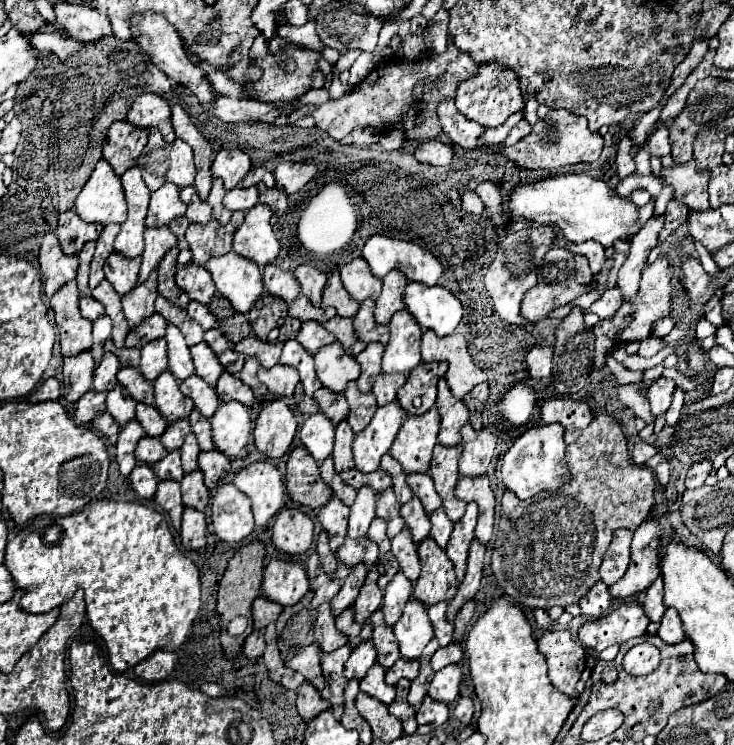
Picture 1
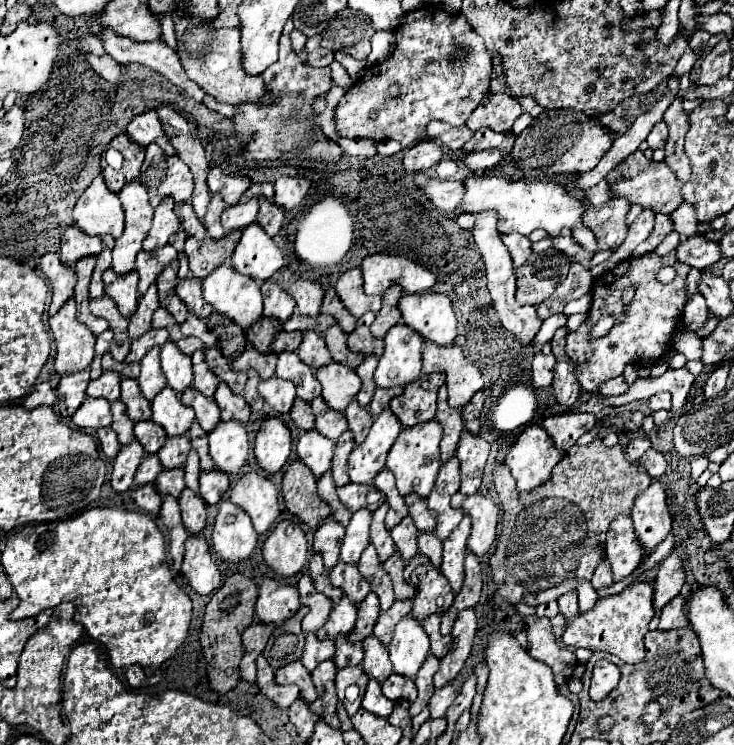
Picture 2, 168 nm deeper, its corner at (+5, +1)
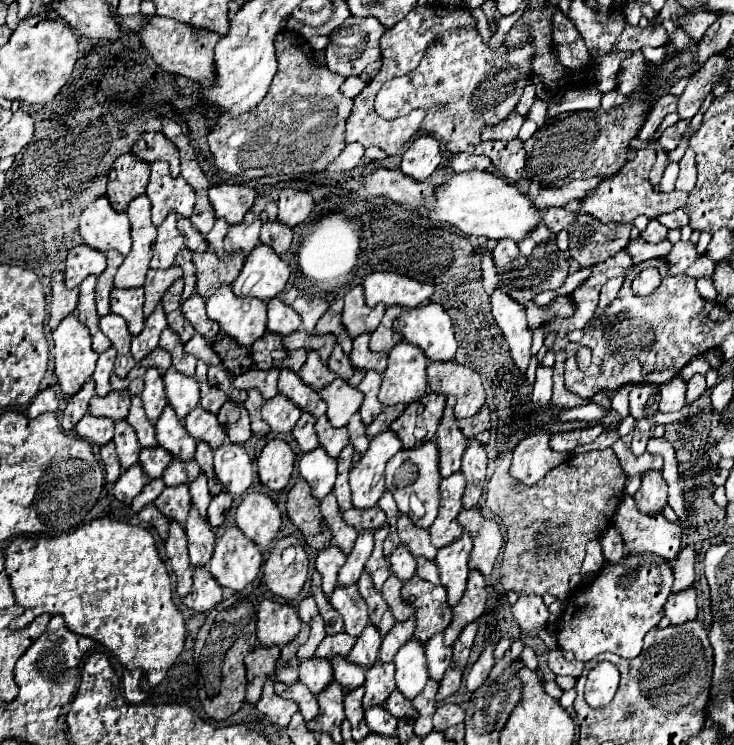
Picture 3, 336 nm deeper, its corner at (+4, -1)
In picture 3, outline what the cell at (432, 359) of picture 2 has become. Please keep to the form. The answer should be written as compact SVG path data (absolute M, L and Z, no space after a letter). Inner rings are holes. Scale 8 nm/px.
M430 362L428 364L430 392L456 396L456 418L474 416L484 406L484 388L478 372L458 362Z

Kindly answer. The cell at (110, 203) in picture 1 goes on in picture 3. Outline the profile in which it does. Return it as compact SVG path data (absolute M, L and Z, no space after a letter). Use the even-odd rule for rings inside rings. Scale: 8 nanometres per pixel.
M108 198L94 200L80 216L82 242L98 252L116 250L122 256L130 252L130 224L126 212L116 212Z

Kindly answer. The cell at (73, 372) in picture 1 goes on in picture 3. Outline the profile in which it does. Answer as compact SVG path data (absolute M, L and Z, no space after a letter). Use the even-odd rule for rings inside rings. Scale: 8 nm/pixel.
M88 380L78 394L68 398L68 406L66 406L64 416L62 416L64 430L68 430L68 432L74 430L74 426L82 420L82 416L88 414L88 406L90 406L92 396L94 396L94 380Z

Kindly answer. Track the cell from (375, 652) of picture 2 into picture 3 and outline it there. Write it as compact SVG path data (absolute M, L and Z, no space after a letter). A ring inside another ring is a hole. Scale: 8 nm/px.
M376 662L370 670L366 670L366 696L364 696L364 708L382 706L386 698L396 690L394 680L394 664L380 664Z

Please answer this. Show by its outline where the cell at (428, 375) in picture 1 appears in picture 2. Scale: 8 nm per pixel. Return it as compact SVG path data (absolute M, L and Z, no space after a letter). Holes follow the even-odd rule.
M433 372L405 386L403 394L389 402L389 408L403 426L415 426L435 418L435 400L439 386L445 384L445 374Z

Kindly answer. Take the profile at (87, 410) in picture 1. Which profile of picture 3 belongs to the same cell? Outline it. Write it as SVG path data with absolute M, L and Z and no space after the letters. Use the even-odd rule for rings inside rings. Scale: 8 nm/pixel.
M84 416L78 426L74 428L74 432L88 440L90 444L96 444L96 446L104 446L112 440L114 436L114 420L106 420L106 418L94 418L94 416Z

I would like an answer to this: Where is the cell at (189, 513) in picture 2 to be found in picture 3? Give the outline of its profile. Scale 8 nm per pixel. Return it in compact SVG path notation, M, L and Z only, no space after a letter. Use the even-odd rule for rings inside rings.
M196 508L190 510L188 522L186 522L186 534L188 534L190 566L192 568L206 566L214 552L214 532L212 532L212 526L200 518Z

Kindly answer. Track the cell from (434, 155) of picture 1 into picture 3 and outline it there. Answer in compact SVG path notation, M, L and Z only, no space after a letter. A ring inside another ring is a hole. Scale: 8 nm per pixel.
M420 136L404 152L400 170L418 182L424 182L440 166L440 162L440 142L432 136Z

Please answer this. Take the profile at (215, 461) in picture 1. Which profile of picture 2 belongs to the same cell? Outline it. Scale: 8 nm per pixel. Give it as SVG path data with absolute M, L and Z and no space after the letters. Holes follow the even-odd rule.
M213 468L213 470L209 470L209 472L201 470L201 478L199 478L199 480L201 480L199 494L203 496L203 500L205 500L207 504L219 502L219 500L225 496L225 492L229 490L229 484L231 484L229 476L227 476L225 472L217 470L217 468Z

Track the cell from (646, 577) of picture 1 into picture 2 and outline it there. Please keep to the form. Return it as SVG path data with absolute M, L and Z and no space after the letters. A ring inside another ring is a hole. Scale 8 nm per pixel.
M653 482L643 494L635 498L631 518L643 548L641 562L645 562L671 530L671 514L667 510L665 488L661 482Z

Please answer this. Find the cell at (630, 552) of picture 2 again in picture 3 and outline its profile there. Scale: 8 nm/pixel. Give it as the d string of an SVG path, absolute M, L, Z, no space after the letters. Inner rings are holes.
M624 496L620 508L614 516L614 524L618 526L618 530L624 536L626 554L656 554L666 560L674 560L682 548L682 530L684 528L680 524L666 520L662 514L660 516L640 514L634 504L634 498L630 498L630 496Z

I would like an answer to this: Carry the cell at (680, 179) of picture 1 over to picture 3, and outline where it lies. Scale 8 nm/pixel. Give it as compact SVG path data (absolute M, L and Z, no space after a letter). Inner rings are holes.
M638 150L636 158L628 164L624 164L624 168L616 176L612 176L610 180L602 180L594 188L594 192L588 192L582 198L582 206L574 214L576 216L578 214L592 214L596 220L608 224L608 222L632 222L640 214L644 214L648 218L656 218L658 214L682 208L686 204L686 194L680 194L678 190L670 192L670 194L656 192L652 188L652 184L648 182L648 172L654 164L654 158L650 156L653 155L651 151L653 150ZM638 155L642 155L642 158Z

